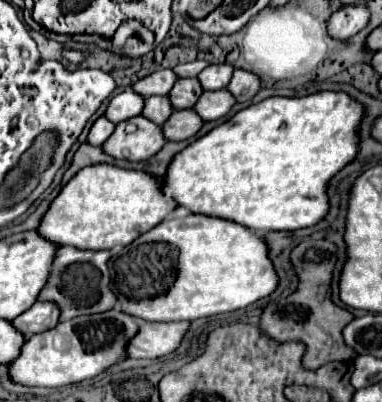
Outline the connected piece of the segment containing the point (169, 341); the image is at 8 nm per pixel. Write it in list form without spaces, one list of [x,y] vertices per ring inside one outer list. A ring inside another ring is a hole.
[[[142,322],[138,336],[130,340],[130,358],[160,358],[182,342],[188,322]]]

